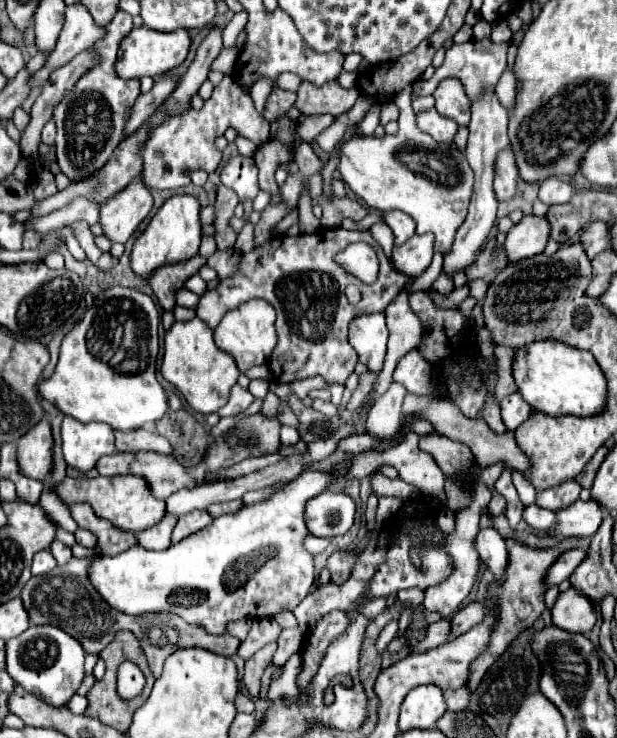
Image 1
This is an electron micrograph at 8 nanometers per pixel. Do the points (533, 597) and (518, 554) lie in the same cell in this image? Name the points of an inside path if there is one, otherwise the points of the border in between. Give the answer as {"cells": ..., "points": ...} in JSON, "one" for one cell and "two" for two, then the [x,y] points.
{"cells":"one","points":[[524,575]]}

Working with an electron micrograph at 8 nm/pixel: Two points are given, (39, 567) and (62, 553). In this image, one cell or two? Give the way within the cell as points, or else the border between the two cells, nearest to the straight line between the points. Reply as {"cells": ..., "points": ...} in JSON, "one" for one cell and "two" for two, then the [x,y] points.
{"cells":"two","points":[[49,549],[52,552],[53,558],[56,560],[57,566]]}

